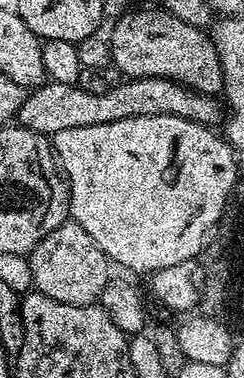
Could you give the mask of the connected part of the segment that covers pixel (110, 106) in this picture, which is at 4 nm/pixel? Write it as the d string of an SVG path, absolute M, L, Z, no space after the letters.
M131 77L119 82L119 85L111 84L103 93L92 94L82 90L78 84L56 83L47 79L27 92L16 118L17 124L47 135L68 131L72 127L96 127L100 123L152 115L172 115L211 127L223 124L224 105L213 93L201 93L167 77Z

